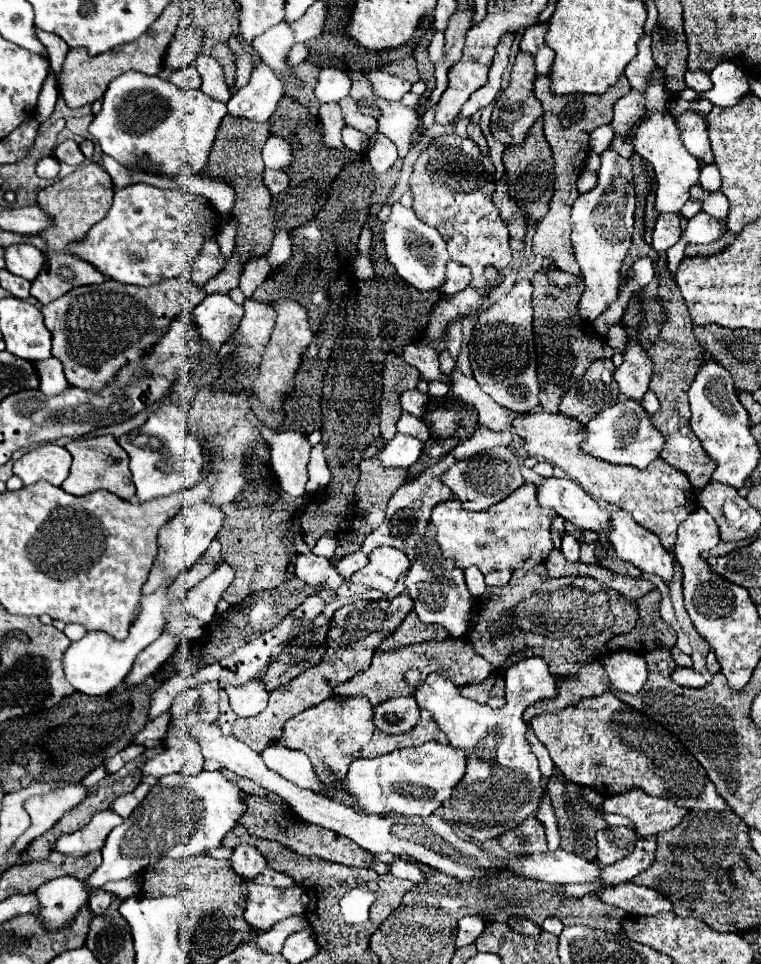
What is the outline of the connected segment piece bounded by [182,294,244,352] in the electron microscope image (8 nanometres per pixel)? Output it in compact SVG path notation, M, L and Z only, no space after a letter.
M206 296L198 308L182 314L194 320L196 330L204 342L212 346L214 352L222 348L222 344L236 332L242 320L244 306L232 302L230 296Z

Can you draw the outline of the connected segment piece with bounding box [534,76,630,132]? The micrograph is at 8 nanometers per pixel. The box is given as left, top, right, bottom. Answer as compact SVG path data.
M538 76L534 82L534 96L540 100L544 108L544 132L592 132L598 126L612 122L612 110L614 104L630 92L630 82L626 76L620 76L618 84L608 88L600 96L582 96L582 94L570 94L570 96L554 96L550 92L550 80L548 76Z

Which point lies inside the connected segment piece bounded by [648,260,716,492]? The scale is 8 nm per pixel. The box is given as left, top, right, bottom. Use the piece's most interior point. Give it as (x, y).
(675, 354)

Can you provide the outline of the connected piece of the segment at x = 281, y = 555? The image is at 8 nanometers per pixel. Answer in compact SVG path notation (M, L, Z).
M278 492L274 502L266 506L240 508L236 504L228 504L222 506L222 512L224 512L224 522L220 532L216 534L216 540L220 540L222 544L224 560L236 570L232 584L222 596L228 604L232 606L240 604L244 598L248 598L252 592L258 590L278 588L282 582L294 576L296 554L292 554L284 544L284 534L288 530L300 532L300 514L302 514L300 500L290 498L284 492Z

